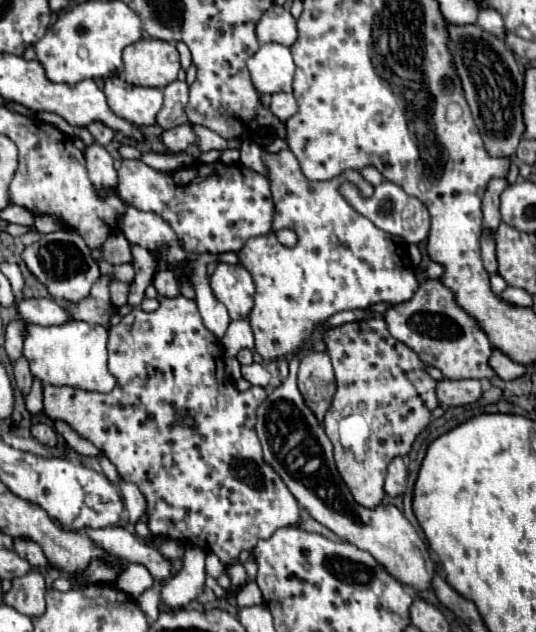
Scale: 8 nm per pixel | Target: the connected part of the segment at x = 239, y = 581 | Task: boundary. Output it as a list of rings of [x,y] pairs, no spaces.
[[[235,561],[233,565],[229,565],[227,573],[229,573],[229,577],[231,577],[233,585],[245,585],[245,583],[247,583],[247,575],[245,575],[245,569],[243,569],[243,565],[241,565],[239,561]]]

